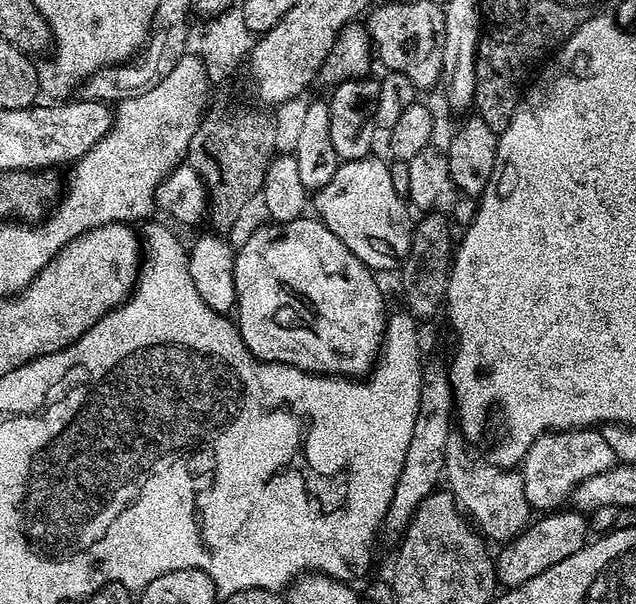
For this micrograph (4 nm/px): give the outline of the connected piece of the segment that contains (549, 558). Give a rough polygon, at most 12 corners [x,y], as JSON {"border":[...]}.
{"border":[[552,511],[495,554],[501,586],[570,559],[589,518]]}

